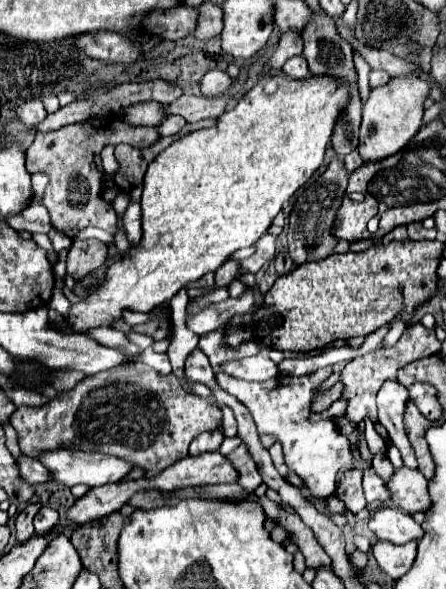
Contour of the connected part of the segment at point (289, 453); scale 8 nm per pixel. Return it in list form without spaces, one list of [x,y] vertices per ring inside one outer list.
[[[220,328],[216,332],[208,332],[208,334],[200,336],[198,348],[208,356],[210,364],[214,368],[218,386],[224,392],[232,394],[238,402],[242,402],[250,410],[250,414],[258,426],[258,434],[272,434],[282,442],[286,464],[292,472],[296,472],[304,480],[308,494],[312,498],[328,498],[330,494],[334,494],[338,472],[352,468],[350,442],[344,434],[340,434],[340,430],[334,426],[332,420],[320,420],[320,422],[308,420],[310,402],[312,402],[312,396],[316,394],[316,386],[322,384],[332,374],[332,368],[320,368],[318,372],[314,372],[310,376],[278,374],[278,376],[270,378],[268,382],[252,382],[250,384],[250,382],[236,380],[236,378],[224,374],[220,370],[220,366],[226,360],[236,360],[240,356],[258,354],[260,346],[256,342],[250,340],[250,342],[242,344],[238,350],[234,350],[224,344],[224,328]]]

